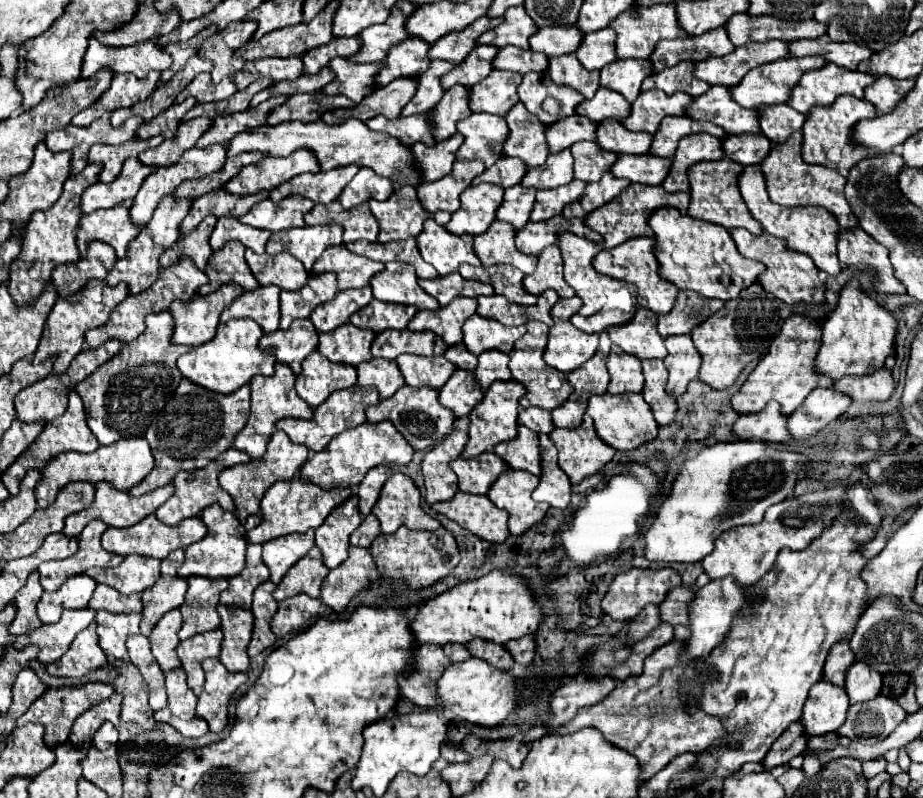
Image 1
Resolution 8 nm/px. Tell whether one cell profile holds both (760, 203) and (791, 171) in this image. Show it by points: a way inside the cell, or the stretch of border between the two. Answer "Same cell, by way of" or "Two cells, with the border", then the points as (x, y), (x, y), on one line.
Two cells, with the border (759, 166), (764, 175), (767, 191), (772, 202), (781, 204), (783, 207), (824, 207), (834, 214), (838, 224), (843, 229)

